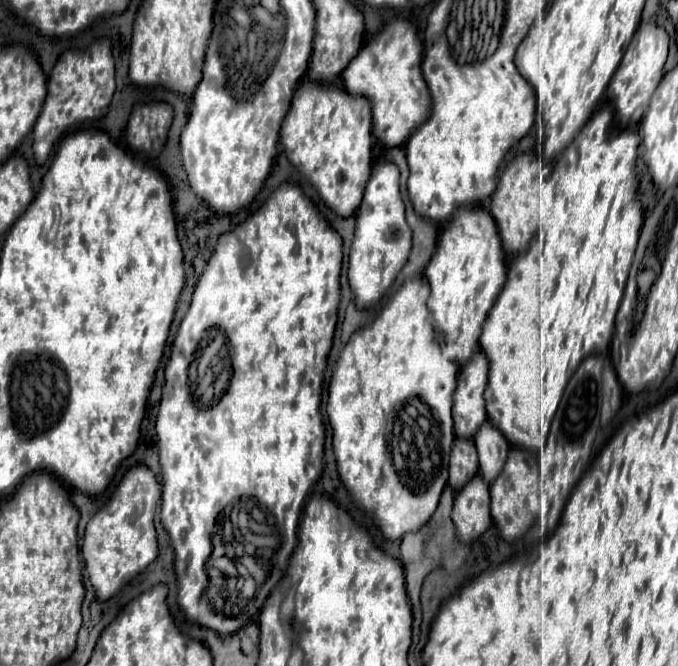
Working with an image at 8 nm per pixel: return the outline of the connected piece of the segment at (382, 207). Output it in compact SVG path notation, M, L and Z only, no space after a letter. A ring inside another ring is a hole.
M379 161L373 165L369 183L365 187L363 201L357 209L355 237L349 251L349 285L359 307L375 305L401 267L405 265L411 251L411 229L405 221L405 207L399 195L399 169L395 163Z

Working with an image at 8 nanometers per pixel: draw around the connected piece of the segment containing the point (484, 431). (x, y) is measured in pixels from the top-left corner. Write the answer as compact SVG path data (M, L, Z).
M485 421L485 425L481 425L481 429L477 431L477 437L473 439L479 453L479 471L483 473L485 481L491 483L507 461L509 441L491 421Z

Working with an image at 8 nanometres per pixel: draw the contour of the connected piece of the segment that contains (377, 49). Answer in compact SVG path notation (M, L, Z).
M393 17L387 21L377 35L373 35L357 57L349 63L349 69L341 75L343 87L353 95L365 95L373 109L373 135L385 145L395 147L419 127L431 109L429 89L421 75L423 43L417 35L415 25L405 17Z

